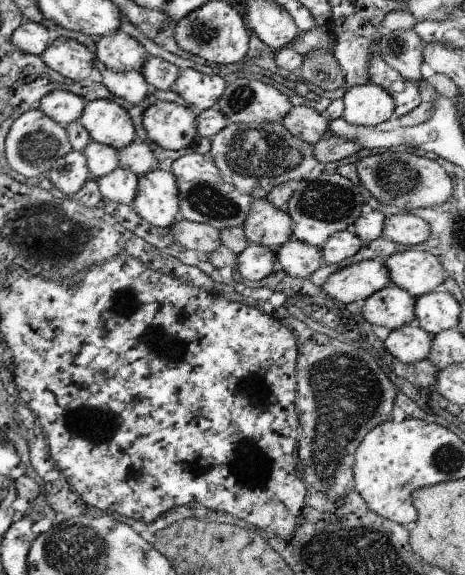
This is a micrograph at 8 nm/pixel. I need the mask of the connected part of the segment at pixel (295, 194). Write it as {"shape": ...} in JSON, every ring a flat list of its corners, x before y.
{"shape":[[337,172,321,173,320,177,312,181,308,178,293,184,293,188,285,209,293,221,292,237,318,249,321,249,331,235,342,230,351,230,366,204,366,194,360,184]]}

